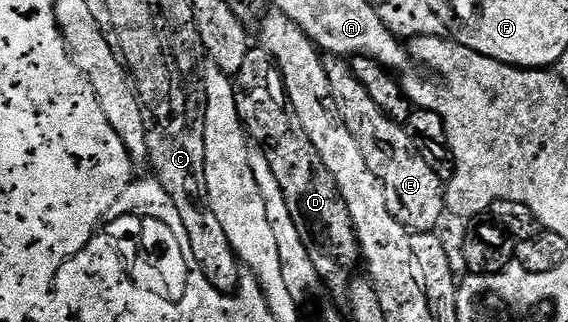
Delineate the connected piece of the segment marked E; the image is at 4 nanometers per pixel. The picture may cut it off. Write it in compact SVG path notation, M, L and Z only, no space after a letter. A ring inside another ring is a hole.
M326 53L323 54L322 64L324 73L328 73L330 98L334 110L338 112L348 133L356 137L356 145L360 145L360 153L364 153L368 169L384 177L388 209L392 217L396 217L396 221L400 221L411 231L433 232L442 215L447 214L444 181L432 169L432 165L424 161L409 130L382 112L381 105L370 96L373 95L371 88L363 85L358 79L349 58Z

